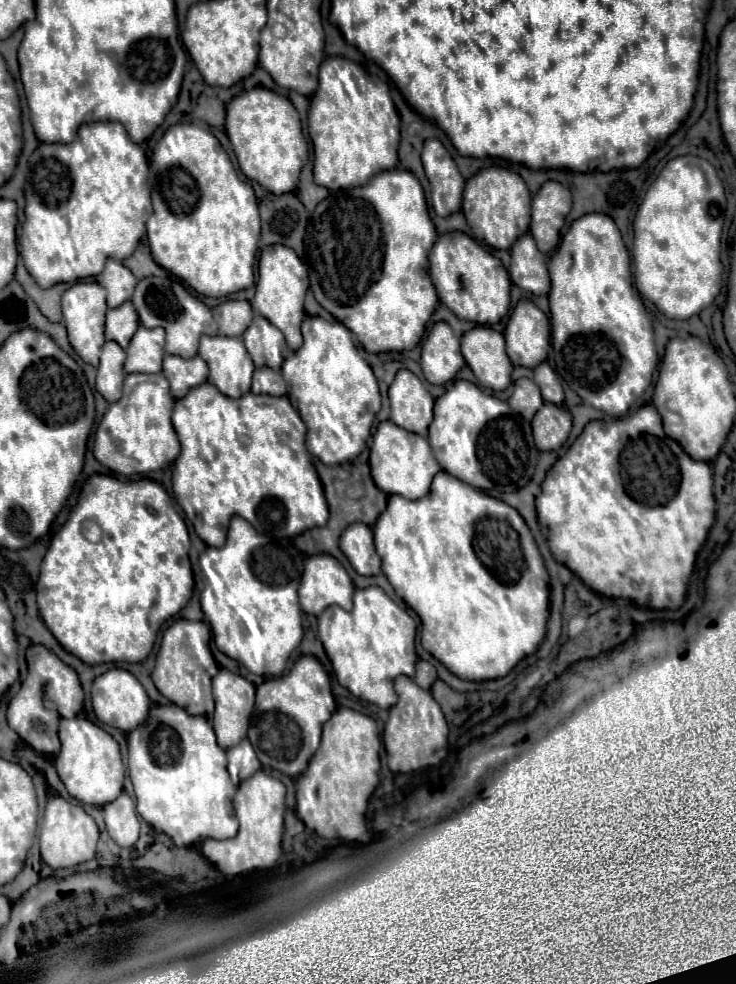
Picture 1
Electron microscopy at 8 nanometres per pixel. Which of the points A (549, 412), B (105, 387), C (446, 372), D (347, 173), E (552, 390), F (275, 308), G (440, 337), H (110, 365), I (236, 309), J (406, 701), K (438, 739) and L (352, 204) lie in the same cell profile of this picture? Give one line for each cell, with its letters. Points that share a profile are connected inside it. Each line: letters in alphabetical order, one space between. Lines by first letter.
A
B H
C G
D
E
F
I
J K
L

